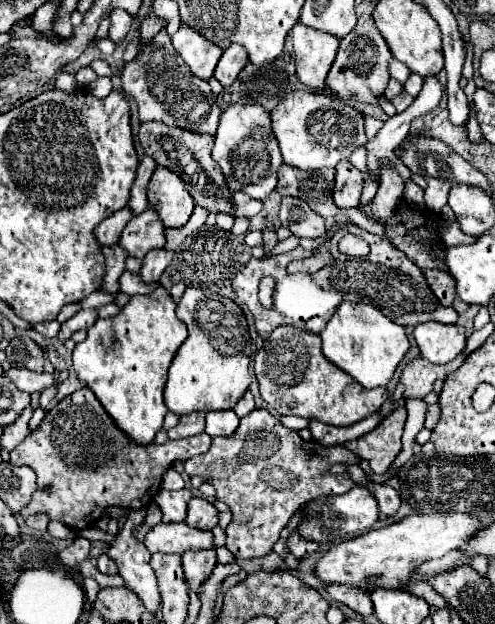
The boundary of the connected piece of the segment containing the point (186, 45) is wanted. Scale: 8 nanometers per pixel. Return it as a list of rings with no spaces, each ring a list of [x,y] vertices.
[[[184,24],[172,36],[172,44],[194,76],[202,80],[210,80],[214,76],[214,68],[222,56],[222,50],[216,44],[212,44],[210,40],[206,40],[204,36],[200,36]]]

